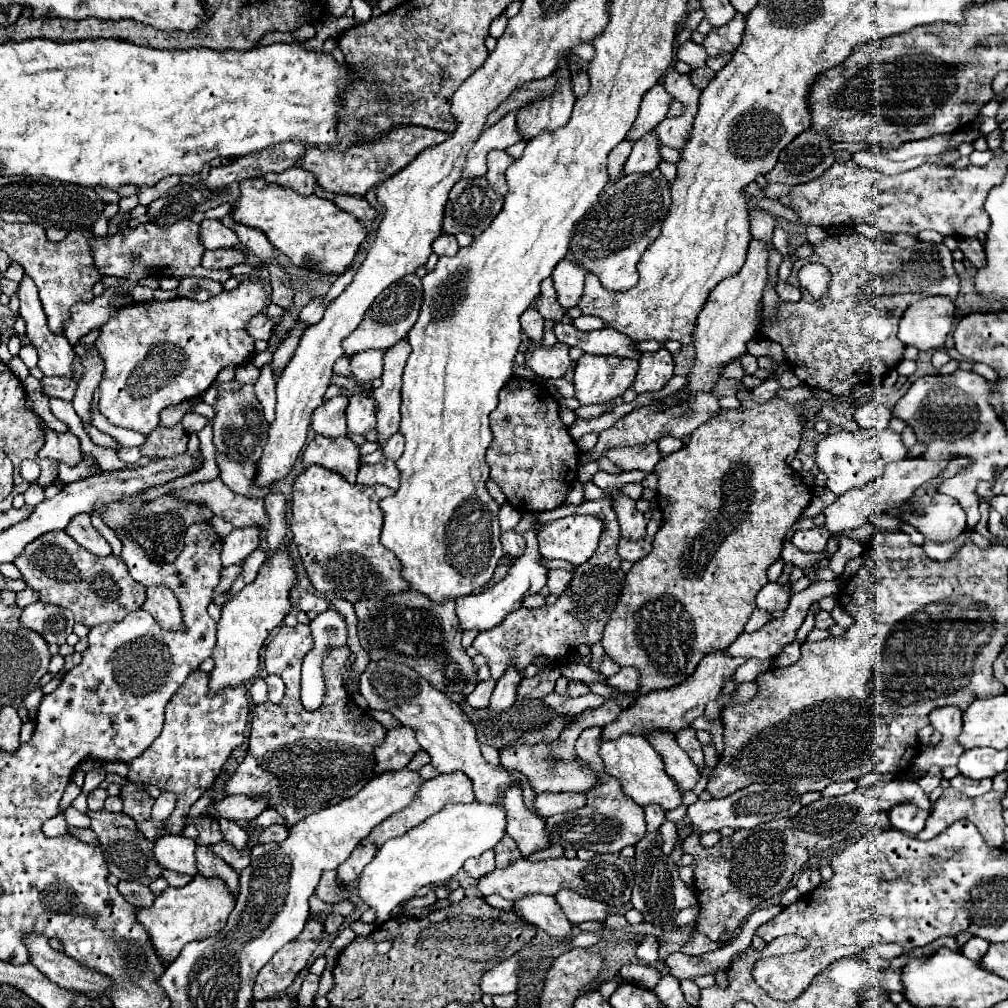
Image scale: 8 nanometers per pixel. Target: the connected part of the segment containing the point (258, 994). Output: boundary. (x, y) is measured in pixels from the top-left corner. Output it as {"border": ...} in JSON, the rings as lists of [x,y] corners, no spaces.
{"border":[[[309,917],[309,921],[305,923],[305,929],[295,937],[295,941],[289,941],[289,945],[285,945],[281,951],[277,951],[271,961],[259,971],[257,979],[255,979],[255,987],[253,987],[253,997],[255,999],[273,999],[279,993],[283,993],[293,979],[307,967],[307,961],[311,957],[311,953],[315,951],[315,947],[319,945],[319,941],[325,937],[325,929],[319,917]]]}

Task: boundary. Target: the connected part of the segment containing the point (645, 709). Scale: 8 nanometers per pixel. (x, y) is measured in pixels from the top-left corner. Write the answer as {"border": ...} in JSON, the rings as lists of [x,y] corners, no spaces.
{"border":[[[713,651],[709,655],[705,655],[705,659],[701,661],[701,665],[697,665],[695,673],[683,681],[677,687],[665,689],[665,691],[653,691],[649,695],[641,695],[637,697],[637,703],[633,707],[629,707],[627,711],[623,711],[617,721],[609,723],[603,727],[603,739],[617,739],[623,733],[639,733],[643,735],[645,731],[653,731],[653,729],[667,729],[677,733],[679,729],[691,725],[691,721],[699,715],[703,715],[703,709],[709,701],[715,701],[721,695],[721,689],[725,685],[727,679],[731,679],[735,675],[735,669],[739,665],[743,665],[747,661],[747,657],[725,657],[725,651]]]}

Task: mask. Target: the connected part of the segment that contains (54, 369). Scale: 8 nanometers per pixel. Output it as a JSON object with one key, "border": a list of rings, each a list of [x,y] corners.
{"border":[[[23,277],[17,293],[19,293],[19,299],[21,299],[21,317],[27,323],[27,337],[31,339],[31,343],[35,345],[35,349],[39,351],[39,365],[37,367],[47,377],[67,377],[67,379],[73,379],[73,367],[71,367],[73,359],[75,359],[73,345],[61,333],[53,333],[49,329],[45,311],[41,307],[41,299],[39,299],[39,293],[37,293],[37,285],[29,277]]]}

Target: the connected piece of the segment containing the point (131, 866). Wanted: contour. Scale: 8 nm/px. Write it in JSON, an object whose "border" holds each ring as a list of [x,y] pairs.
{"border":[[[105,809],[101,811],[87,811],[91,819],[91,829],[97,833],[101,847],[105,851],[105,861],[109,865],[109,871],[121,879],[121,881],[137,881],[141,885],[149,885],[157,877],[161,877],[163,869],[153,861],[153,841],[149,841],[135,825],[131,817],[125,813],[109,813]]]}

